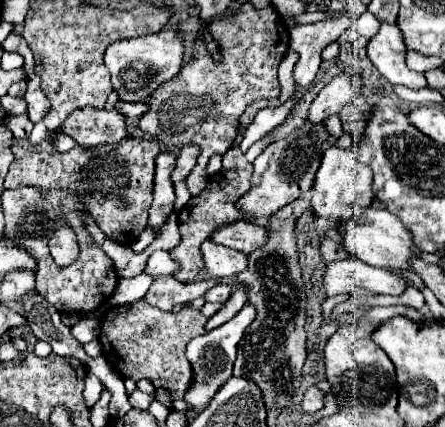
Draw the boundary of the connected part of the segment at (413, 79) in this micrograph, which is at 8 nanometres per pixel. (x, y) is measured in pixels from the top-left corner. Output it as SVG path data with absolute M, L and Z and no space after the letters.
M382 23L378 35L368 43L368 57L392 85L404 85L410 89L426 87L426 77L406 67L406 45L396 25Z

